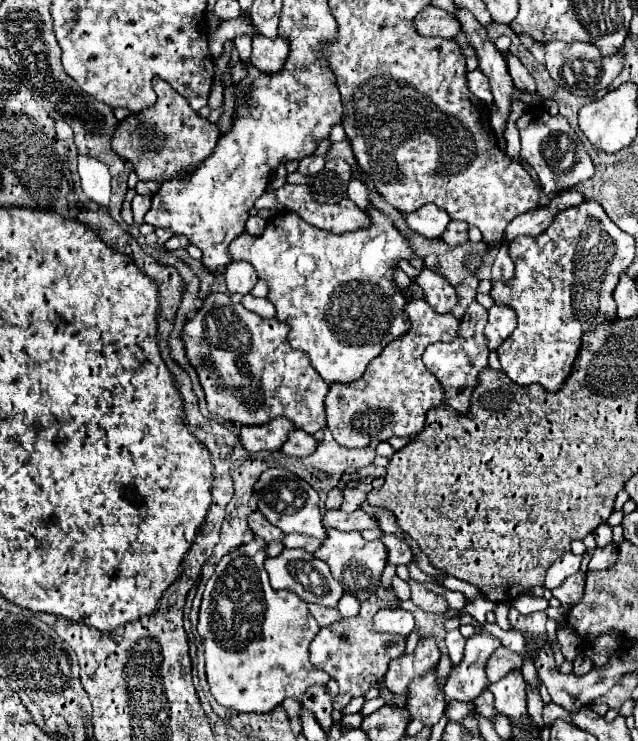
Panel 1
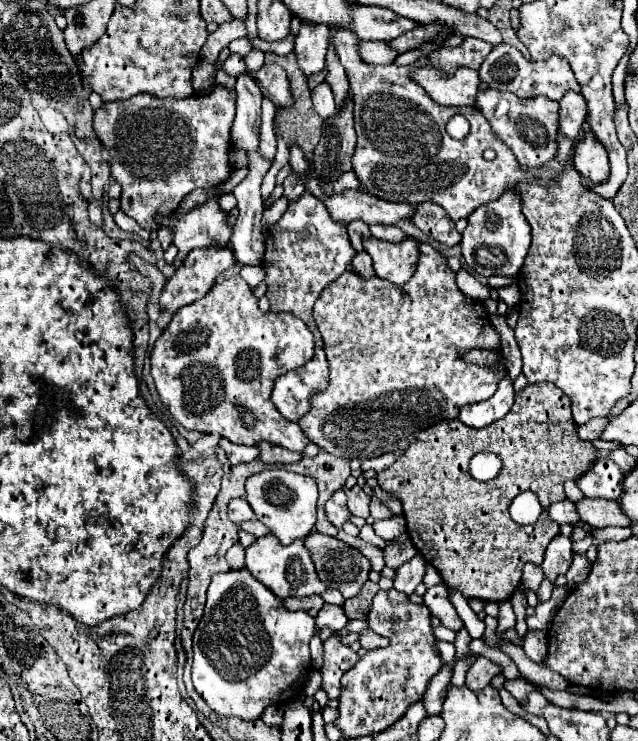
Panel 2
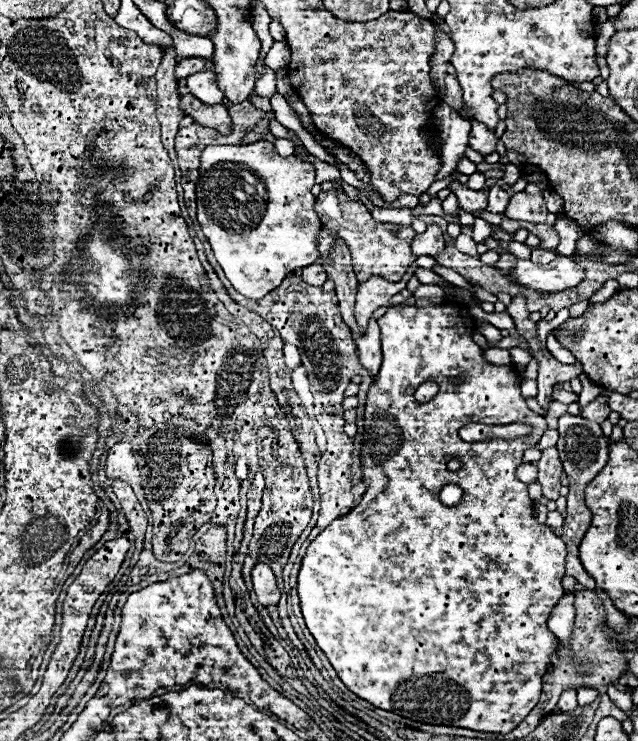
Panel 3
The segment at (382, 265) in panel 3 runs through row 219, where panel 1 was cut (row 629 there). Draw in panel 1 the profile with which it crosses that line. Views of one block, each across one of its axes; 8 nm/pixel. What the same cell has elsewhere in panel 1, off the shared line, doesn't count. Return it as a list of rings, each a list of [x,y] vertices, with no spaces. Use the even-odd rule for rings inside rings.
[[[376,590],[368,600],[360,604],[360,612],[354,618],[342,618],[336,624],[324,626],[318,630],[310,644],[310,660],[314,668],[326,672],[330,678],[334,678],[340,686],[338,696],[334,698],[334,708],[342,710],[350,704],[352,698],[364,696],[380,678],[384,678],[384,672],[388,670],[388,660],[394,660],[404,652],[406,638],[398,634],[378,634],[372,628],[372,616],[390,604],[396,602],[396,596],[392,590]]]

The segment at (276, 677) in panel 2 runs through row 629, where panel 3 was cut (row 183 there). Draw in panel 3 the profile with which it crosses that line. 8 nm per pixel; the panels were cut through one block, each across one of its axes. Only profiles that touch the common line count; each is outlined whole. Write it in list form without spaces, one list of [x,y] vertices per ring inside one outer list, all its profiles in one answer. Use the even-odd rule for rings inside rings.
[[[268,140],[242,146],[208,146],[202,152],[200,178],[202,180],[196,182],[198,222],[208,242],[212,244],[214,256],[220,262],[226,278],[240,294],[252,300],[260,300],[280,286],[288,274],[318,260],[318,234],[322,224],[314,212],[316,198],[310,192],[316,178],[314,164],[302,162],[296,156],[278,156],[274,144]]]

